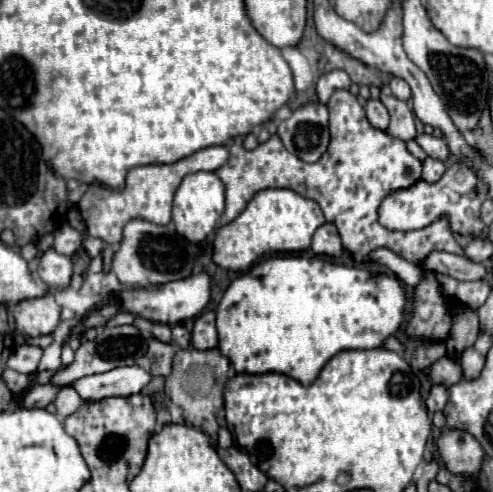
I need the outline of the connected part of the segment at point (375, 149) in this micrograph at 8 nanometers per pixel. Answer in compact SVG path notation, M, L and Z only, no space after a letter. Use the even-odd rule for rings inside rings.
M336 90L328 102L328 108L330 146L326 154L314 164L302 162L300 158L290 154L282 146L278 136L270 136L268 142L258 144L258 148L254 150L244 150L242 140L234 140L234 144L228 148L230 160L216 170L216 176L226 188L226 210L220 218L220 226L232 222L232 218L236 218L244 210L246 202L256 192L266 188L290 188L300 196L306 196L320 204L326 220L338 228L344 248L356 262L370 260L368 256L376 248L388 248L414 266L420 266L432 252L450 252L464 256L464 248L456 242L446 218L438 218L430 226L410 232L388 230L380 224L380 202L396 190L414 186L422 178L422 162L408 152L404 140L394 138L384 130L376 130L368 122L364 106L348 90ZM406 168L412 170L410 176L406 176Z

